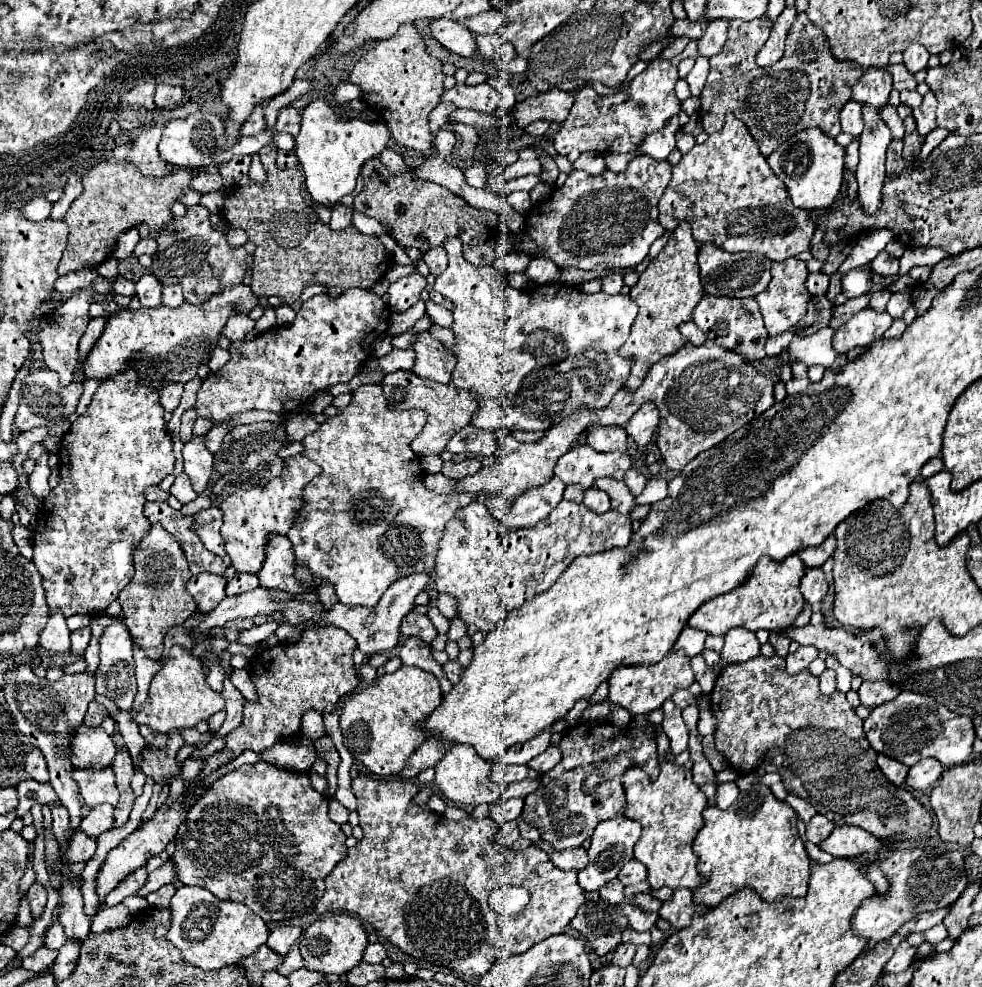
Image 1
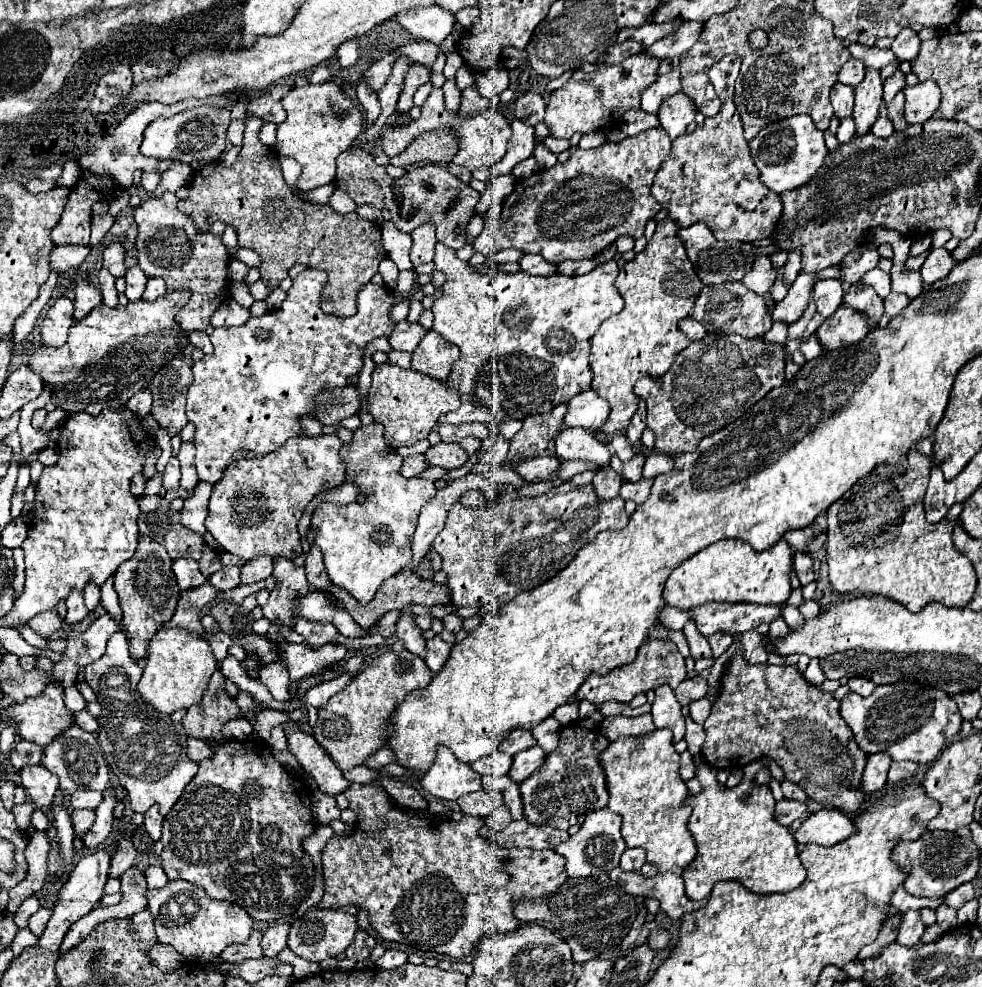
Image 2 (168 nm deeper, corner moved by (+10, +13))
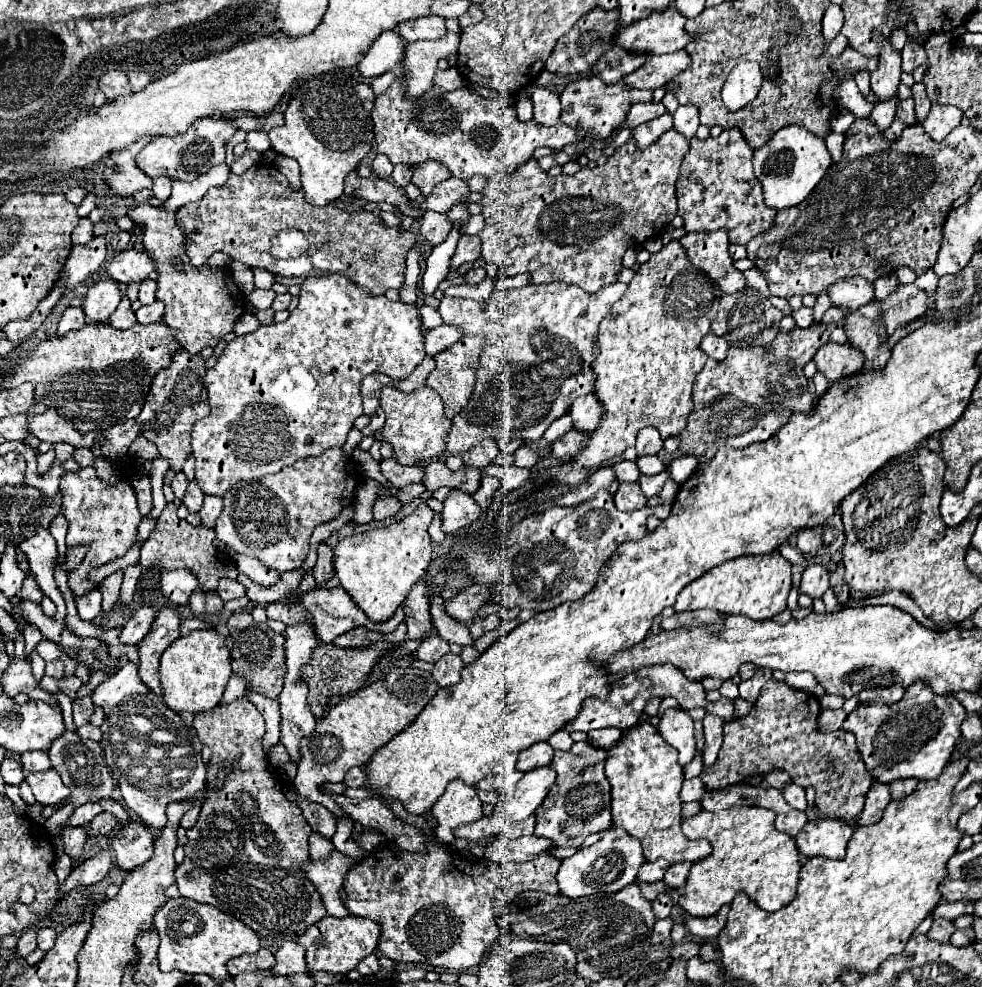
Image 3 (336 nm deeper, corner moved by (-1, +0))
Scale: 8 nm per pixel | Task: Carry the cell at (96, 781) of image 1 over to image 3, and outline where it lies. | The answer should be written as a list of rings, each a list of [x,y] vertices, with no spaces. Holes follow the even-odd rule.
[[[65,732],[65,734],[61,734],[61,738],[57,738],[51,744],[47,754],[51,758],[53,770],[57,770],[61,774],[61,780],[71,788],[73,806],[81,806],[81,804],[87,804],[87,802],[99,802],[101,798],[111,796],[115,782],[109,774],[109,768],[105,766],[105,756],[103,756],[99,742],[81,738],[75,732]]]

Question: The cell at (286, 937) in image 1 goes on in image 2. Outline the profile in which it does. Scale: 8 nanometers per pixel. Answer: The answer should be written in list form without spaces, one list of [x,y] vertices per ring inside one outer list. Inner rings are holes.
[[[288,923],[272,925],[272,927],[266,929],[266,933],[262,937],[262,949],[264,949],[264,955],[266,957],[276,957],[286,947],[288,929],[290,929]]]

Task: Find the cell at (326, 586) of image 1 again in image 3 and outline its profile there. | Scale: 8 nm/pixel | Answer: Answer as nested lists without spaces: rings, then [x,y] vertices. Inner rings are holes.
[[[321,544],[319,554],[317,554],[317,564],[313,568],[313,576],[317,584],[327,584],[335,576],[331,568],[331,556],[333,556],[333,550],[327,544]]]

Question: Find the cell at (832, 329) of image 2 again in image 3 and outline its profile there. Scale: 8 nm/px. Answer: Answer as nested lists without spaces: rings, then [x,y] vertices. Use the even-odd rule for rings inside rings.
[[[829,342],[821,346],[813,362],[817,366],[817,372],[825,374],[829,382],[837,382],[837,378],[847,378],[857,374],[861,370],[863,358],[851,344],[841,346],[841,344]]]

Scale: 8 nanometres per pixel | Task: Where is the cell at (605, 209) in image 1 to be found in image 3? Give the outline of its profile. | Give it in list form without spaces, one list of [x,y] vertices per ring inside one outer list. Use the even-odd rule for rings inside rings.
[[[671,128],[645,150],[637,148],[635,140],[631,138],[607,160],[605,166],[585,166],[573,176],[549,176],[539,168],[537,160],[531,158],[513,174],[503,178],[489,178],[479,200],[481,216],[485,218],[485,226],[479,232],[481,256],[485,262],[497,264],[499,278],[529,274],[529,284],[567,282],[577,284],[587,294],[593,294],[603,286],[617,282],[617,276],[623,268],[621,258],[625,250],[633,244],[643,244],[647,238],[657,236],[659,230],[677,216],[675,182],[687,150],[687,138]]]

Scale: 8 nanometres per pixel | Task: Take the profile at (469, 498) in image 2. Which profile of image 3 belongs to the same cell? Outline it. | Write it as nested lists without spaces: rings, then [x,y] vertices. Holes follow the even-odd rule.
[[[455,490],[443,500],[443,512],[441,514],[443,514],[441,530],[445,534],[453,534],[461,528],[471,526],[475,520],[479,520],[481,508],[475,504],[475,500],[469,494]]]

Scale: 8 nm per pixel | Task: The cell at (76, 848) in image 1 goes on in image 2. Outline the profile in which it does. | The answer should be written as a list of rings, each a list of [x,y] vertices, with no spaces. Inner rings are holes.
[[[74,811],[72,813],[72,825],[78,837],[84,837],[84,833],[88,833],[88,829],[94,823],[94,811]]]

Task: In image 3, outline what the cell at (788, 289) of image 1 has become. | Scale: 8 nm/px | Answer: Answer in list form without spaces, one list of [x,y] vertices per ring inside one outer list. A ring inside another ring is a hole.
[[[759,268],[745,270],[743,274],[745,274],[745,282],[747,282],[747,286],[755,288],[755,290],[757,290],[757,292],[761,292],[763,296],[769,296],[769,294],[771,294],[771,292],[769,292],[769,288],[767,288],[767,280],[765,280],[765,276],[763,276],[763,272],[761,272]]]

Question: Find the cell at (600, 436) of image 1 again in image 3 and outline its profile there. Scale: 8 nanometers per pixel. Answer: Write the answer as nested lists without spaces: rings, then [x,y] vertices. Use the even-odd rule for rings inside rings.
[[[589,394],[589,396],[581,396],[573,402],[571,410],[569,410],[569,416],[573,420],[573,428],[581,430],[581,432],[593,432],[597,426],[599,426],[599,420],[601,420],[601,402],[595,398],[595,394]]]

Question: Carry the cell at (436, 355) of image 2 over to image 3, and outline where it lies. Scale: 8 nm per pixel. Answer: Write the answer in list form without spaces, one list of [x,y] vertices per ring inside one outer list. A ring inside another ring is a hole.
[[[465,336],[463,340],[455,342],[451,348],[447,348],[435,356],[437,368],[427,378],[427,386],[441,396],[441,400],[445,404],[445,416],[447,418],[453,418],[455,414],[465,410],[465,406],[471,398],[473,388],[475,388],[475,372],[479,366],[479,356],[481,356],[483,346],[485,346],[483,336]]]

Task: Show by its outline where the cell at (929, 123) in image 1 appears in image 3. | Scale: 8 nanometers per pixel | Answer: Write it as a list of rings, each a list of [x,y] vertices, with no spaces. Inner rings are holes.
[[[933,104],[927,120],[923,122],[923,128],[935,142],[941,142],[953,128],[961,124],[961,118],[963,114],[961,110],[957,110],[957,106]]]

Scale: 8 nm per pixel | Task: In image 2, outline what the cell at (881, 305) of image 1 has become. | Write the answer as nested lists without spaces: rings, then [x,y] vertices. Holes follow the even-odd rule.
[[[852,285],[846,295],[844,295],[844,301],[848,305],[852,305],[854,309],[862,311],[868,319],[870,319],[870,325],[876,327],[880,315],[882,315],[882,299],[878,297],[878,293],[874,291],[872,285]]]

